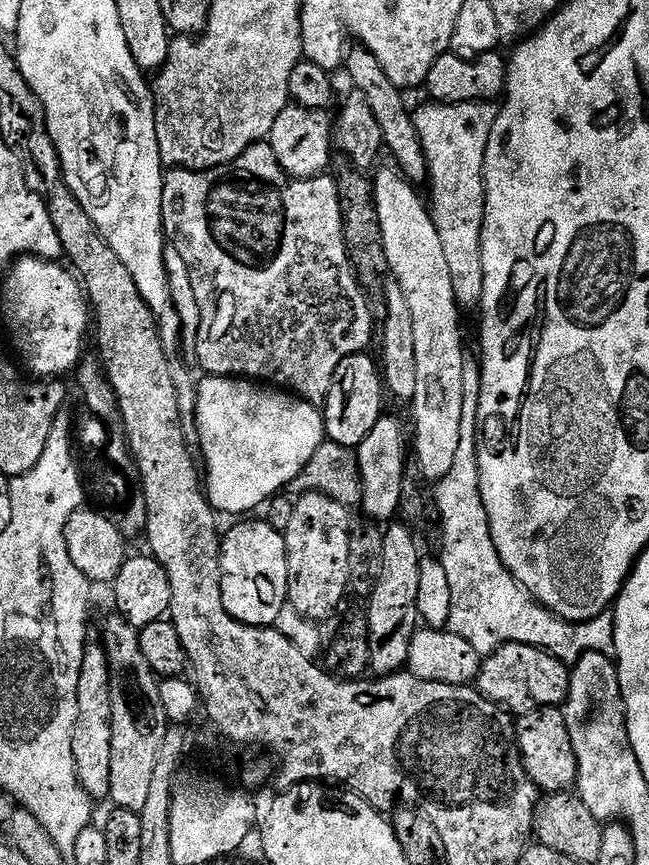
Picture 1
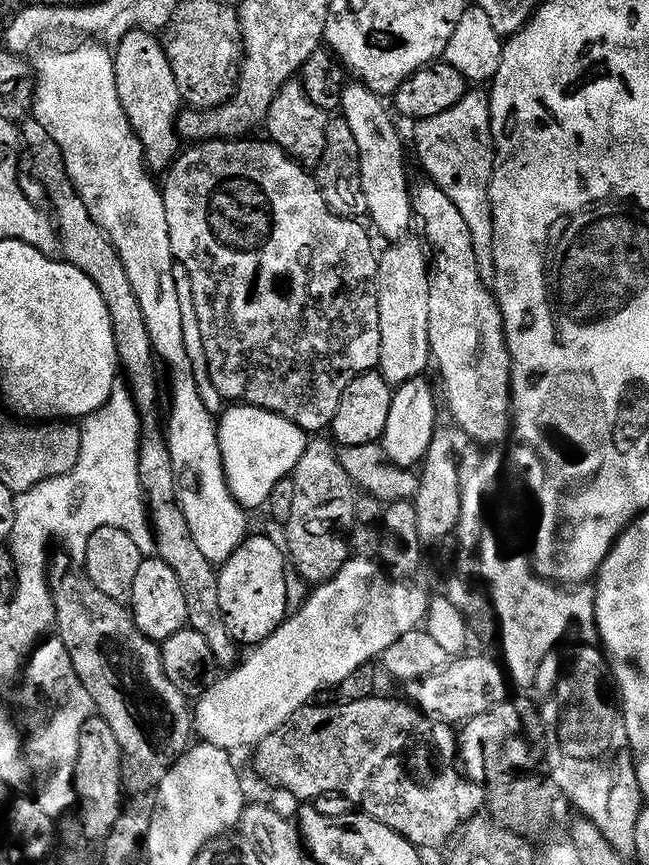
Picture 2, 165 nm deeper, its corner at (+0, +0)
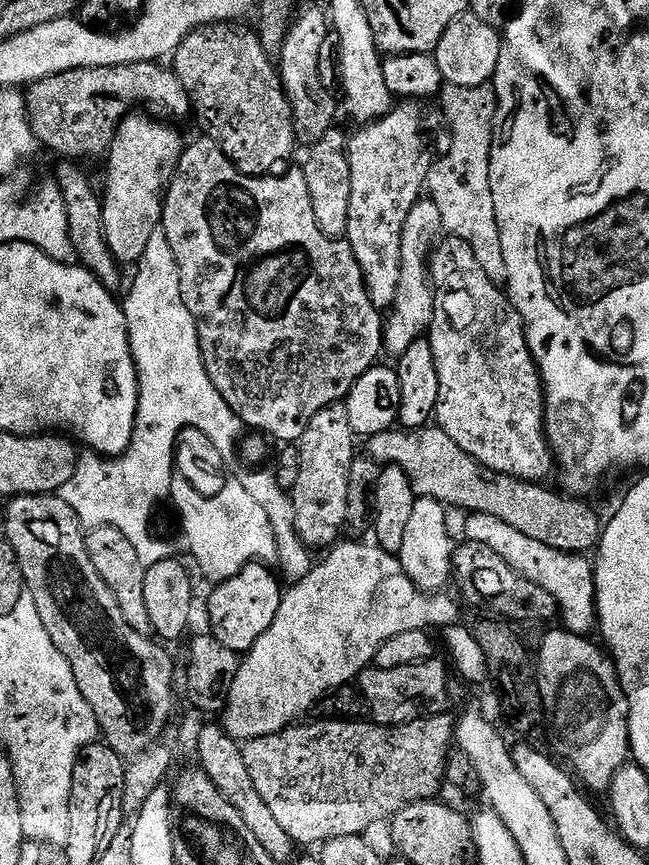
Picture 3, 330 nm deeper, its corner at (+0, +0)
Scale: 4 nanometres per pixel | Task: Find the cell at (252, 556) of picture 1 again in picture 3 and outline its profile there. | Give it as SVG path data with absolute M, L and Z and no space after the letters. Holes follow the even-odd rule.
M248 564L234 578L215 585L210 598L210 626L212 636L237 654L246 654L270 630L280 609L282 587L276 581L277 573L266 564Z

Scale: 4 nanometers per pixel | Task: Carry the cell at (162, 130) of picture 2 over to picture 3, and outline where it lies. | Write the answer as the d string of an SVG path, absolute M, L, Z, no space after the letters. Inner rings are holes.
M147 114L127 116L116 131L112 145L108 148L106 163L108 163L108 185L102 188L102 203L104 206L104 233L110 246L110 254L120 265L139 265L146 254L146 246L150 246L150 237L161 231L164 219L164 197L176 173L180 155L184 153L186 140L175 132L173 125L161 122Z

